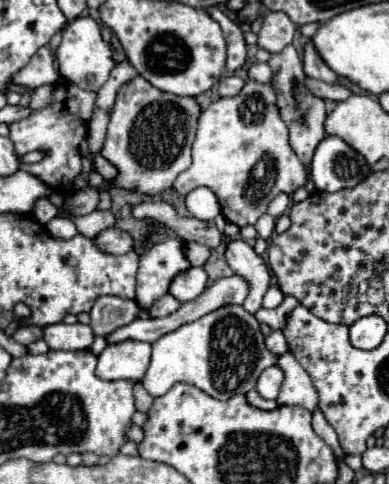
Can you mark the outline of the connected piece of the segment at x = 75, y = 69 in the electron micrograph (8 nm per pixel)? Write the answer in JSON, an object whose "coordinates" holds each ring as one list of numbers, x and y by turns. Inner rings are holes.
{"coordinates":[[90,16,76,18,72,24,64,26,62,40,60,40,58,48,54,50,54,56,58,60,58,72,62,74,62,78,68,80,68,82,74,82,78,86,82,86,84,90,94,90,96,92,108,80,110,70,114,68,112,50,102,40,100,26]]}

